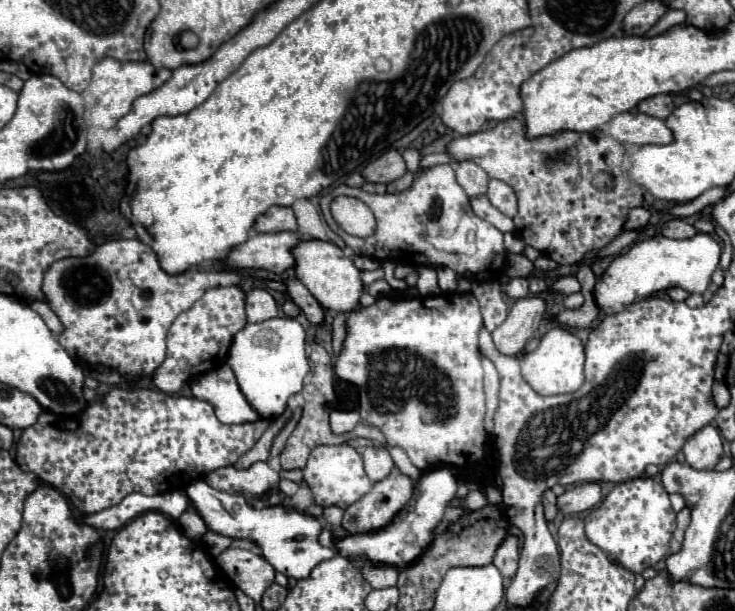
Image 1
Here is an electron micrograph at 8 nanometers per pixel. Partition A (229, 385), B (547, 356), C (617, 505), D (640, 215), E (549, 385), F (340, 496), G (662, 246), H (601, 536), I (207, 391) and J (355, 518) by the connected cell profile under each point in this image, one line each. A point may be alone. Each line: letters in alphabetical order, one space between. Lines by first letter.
A I
B E
C H
D
F
G
J

